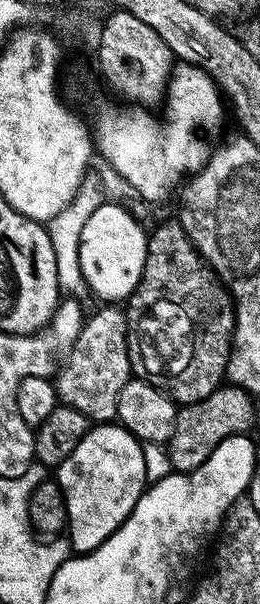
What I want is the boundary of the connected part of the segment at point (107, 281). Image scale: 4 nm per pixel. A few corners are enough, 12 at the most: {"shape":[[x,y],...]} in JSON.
{"shape":[[109,201],[79,241],[86,288],[109,305],[139,285],[147,231]]}

